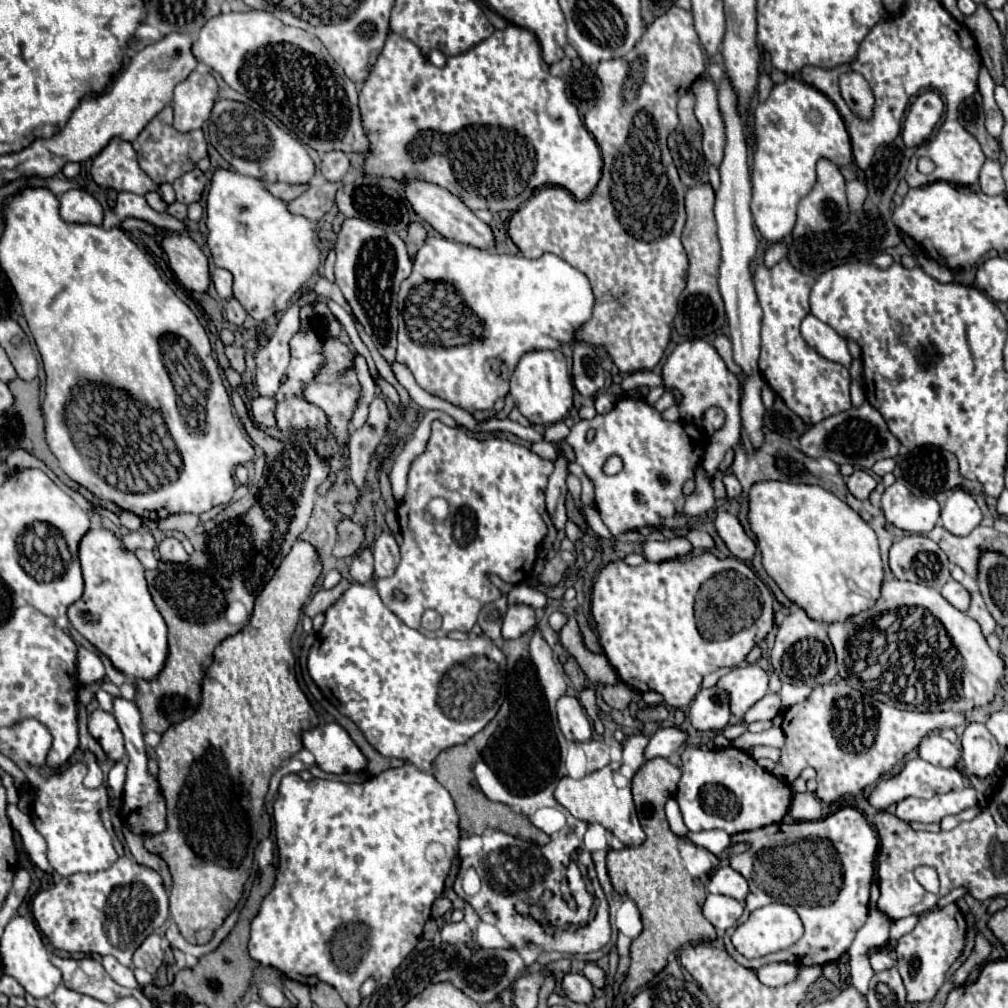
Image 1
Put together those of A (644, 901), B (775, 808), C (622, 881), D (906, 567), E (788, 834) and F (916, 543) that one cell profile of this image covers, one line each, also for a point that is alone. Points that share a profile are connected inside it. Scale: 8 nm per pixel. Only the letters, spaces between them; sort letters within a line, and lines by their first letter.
A C
B
D F
E

